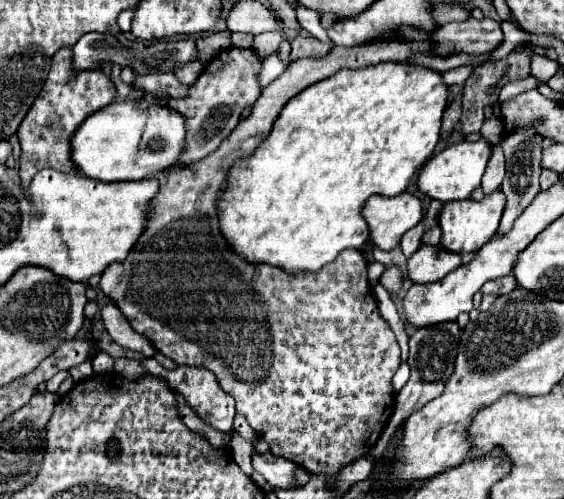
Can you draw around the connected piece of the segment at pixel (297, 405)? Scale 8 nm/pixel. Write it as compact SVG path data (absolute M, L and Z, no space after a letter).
M403 27L401 29L401 37L393 39L393 41L385 41L385 43L369 43L369 45L357 45L357 47L335 47L329 55L321 57L321 59L299 59L287 65L285 73L279 75L269 87L263 89L263 93L259 95L259 99L253 105L253 111L247 119L243 119L235 131L221 143L221 147L217 151L213 151L211 155L207 155L205 159L201 159L199 163L193 163L189 167L179 167L179 169L171 169L171 173L165 177L165 181L161 181L159 193L155 195L155 199L151 199L151 207L149 207L149 215L147 215L147 227L143 229L143 235L137 239L135 247L131 247L127 259L123 263L111 263L111 267L107 267L101 273L101 291L121 309L121 313L125 315L125 319L131 323L131 327L141 333L143 337L147 337L153 347L163 353L165 357L177 361L177 365L195 365L195 367L205 367L209 371L215 373L221 389L225 393L229 393L235 399L235 407L239 413L245 413L249 425L253 427L253 431L263 437L269 443L269 451L275 457L283 457L283 459L291 459L293 463L299 463L299 467L303 467L305 471L309 471L311 475L327 475L327 477L335 477L343 467L347 467L351 461L359 459L359 447L363 449L369 443L375 443L379 439L379 435L383 433L383 427L393 411L393 389L391 389L391 379L401 363L399 359L399 345L395 339L395 333L391 331L391 327L381 319L379 311L377 311L377 303L373 297L373 291L369 287L367 281L367 263L363 259L363 255L357 249L347 249L341 251L337 255L335 261L327 263L327 267L321 267L315 273L297 273L297 275L287 275L285 271L271 267L271 265L249 265L245 263L239 255L235 255L225 237L219 231L219 219L217 219L217 193L221 191L225 177L227 177L227 169L231 163L235 163L237 159L241 159L243 155L253 153L253 149L261 143L261 139L265 139L279 115L279 111L283 109L283 105L295 97L299 91L303 91L305 87L327 79L331 75L335 75L341 69L359 69L359 67L367 67L367 65L377 65L381 61L403 61L409 59L415 53L431 53L433 43L431 43L431 33L419 33L411 27Z

